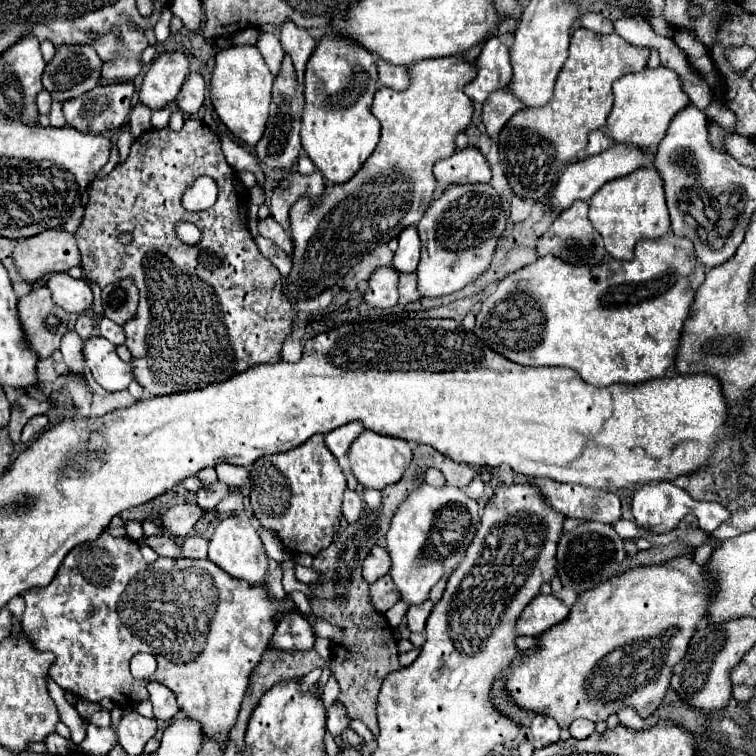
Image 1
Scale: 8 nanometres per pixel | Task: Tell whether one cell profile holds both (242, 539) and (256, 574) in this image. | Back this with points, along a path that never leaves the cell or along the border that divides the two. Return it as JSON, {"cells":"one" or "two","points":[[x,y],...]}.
{"cells":"one","points":[[240,559]]}

